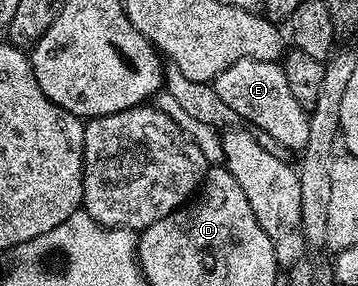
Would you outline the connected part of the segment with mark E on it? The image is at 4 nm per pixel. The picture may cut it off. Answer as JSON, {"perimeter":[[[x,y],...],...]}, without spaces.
{"perimeter":[[[241,59],[226,67],[224,73],[217,75],[212,84],[218,92],[227,93],[226,103],[238,117],[255,123],[262,131],[267,131],[278,143],[286,147],[301,149],[308,141],[308,111],[300,105],[292,89],[285,66],[277,62],[265,63],[255,59]]]}

